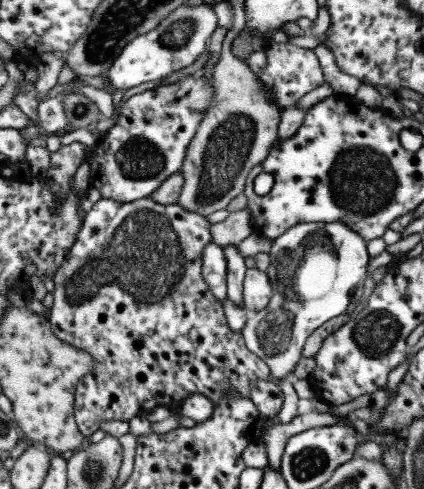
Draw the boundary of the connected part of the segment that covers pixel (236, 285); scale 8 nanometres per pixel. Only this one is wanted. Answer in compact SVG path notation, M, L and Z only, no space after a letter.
M228 244L222 246L224 255L226 255L226 284L227 284L227 298L236 304L237 308L245 309L243 296L243 280L248 268L244 264L244 256L238 250L238 245Z

